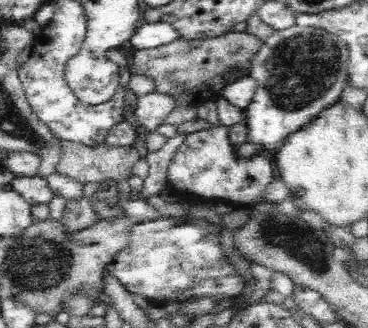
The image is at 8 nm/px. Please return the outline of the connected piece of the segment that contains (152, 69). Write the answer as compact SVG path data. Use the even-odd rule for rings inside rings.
M228 32L224 36L207 40L187 40L180 38L153 49L137 50L128 64L132 64L132 74L146 74L156 80L156 93L168 94L176 106L200 106L203 102L220 99L226 86L222 83L224 72L240 68L242 76L249 76L253 56L262 46L256 36L247 32Z

